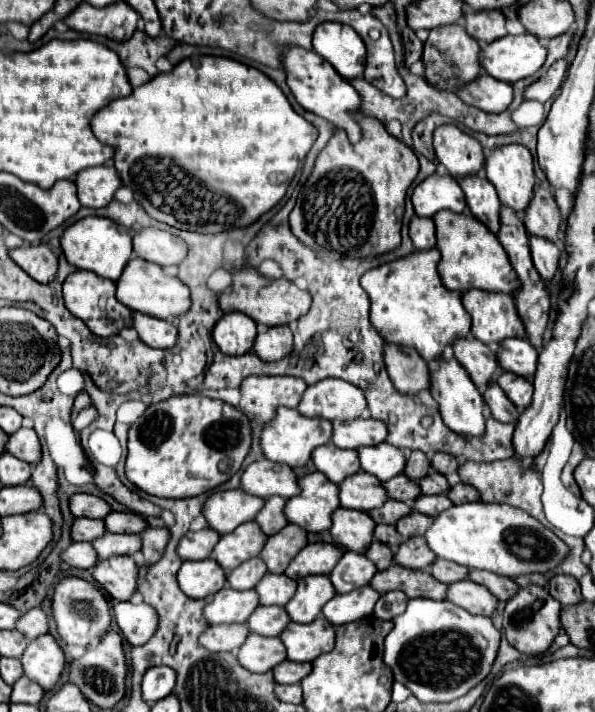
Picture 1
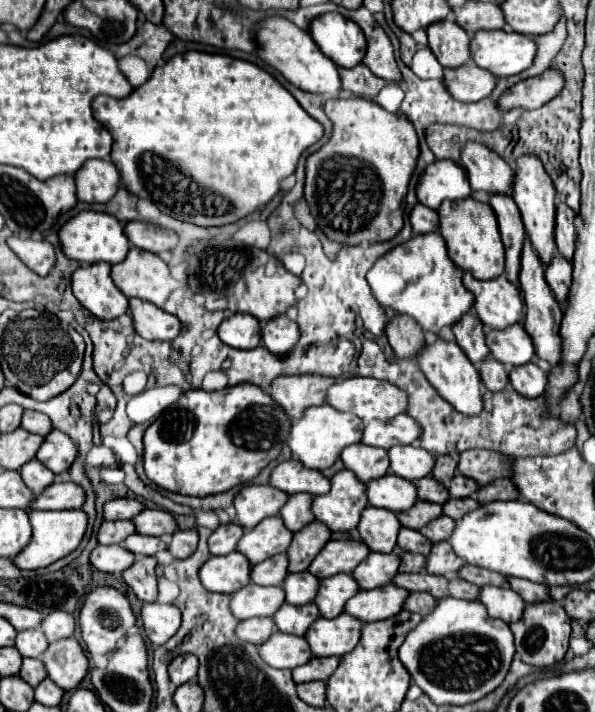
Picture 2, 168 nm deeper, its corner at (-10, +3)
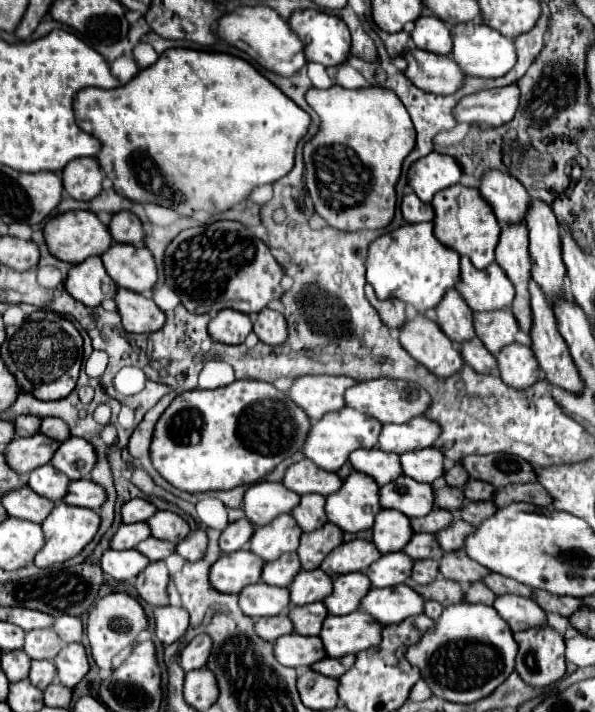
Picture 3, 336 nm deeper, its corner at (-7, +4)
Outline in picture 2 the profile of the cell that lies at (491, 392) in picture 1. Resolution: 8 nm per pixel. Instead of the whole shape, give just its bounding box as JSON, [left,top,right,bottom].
[480,357,508,393]

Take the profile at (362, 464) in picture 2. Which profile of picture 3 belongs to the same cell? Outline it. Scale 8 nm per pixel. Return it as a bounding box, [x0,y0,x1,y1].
[349,448,401,484]

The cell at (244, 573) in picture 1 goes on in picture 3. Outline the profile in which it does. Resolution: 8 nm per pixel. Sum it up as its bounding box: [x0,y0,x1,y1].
[261,552,301,586]

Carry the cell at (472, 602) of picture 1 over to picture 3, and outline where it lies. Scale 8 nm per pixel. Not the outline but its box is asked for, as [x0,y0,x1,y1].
[493,594,547,632]

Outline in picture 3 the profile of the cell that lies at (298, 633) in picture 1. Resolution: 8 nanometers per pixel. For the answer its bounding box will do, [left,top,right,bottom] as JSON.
[319,610,383,658]

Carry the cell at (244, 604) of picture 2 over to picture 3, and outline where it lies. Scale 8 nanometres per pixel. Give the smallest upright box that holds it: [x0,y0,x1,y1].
[239,582,289,618]

